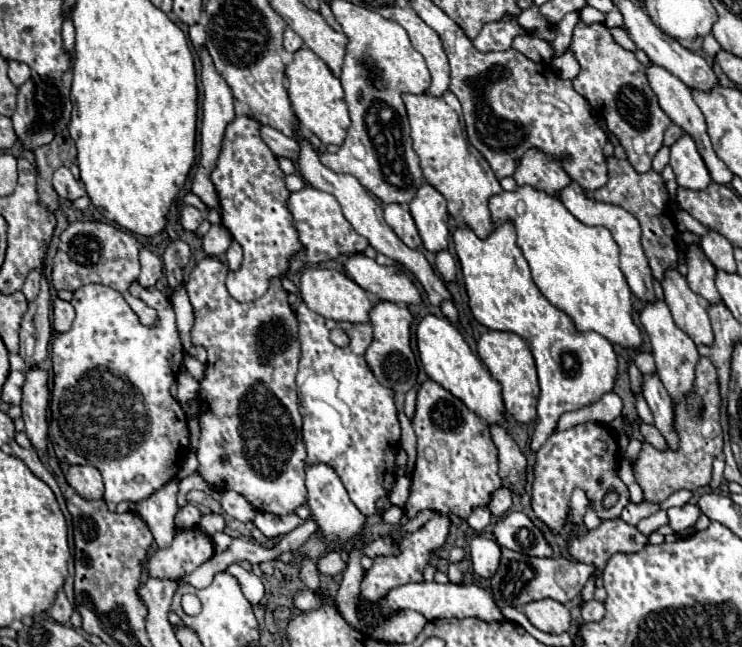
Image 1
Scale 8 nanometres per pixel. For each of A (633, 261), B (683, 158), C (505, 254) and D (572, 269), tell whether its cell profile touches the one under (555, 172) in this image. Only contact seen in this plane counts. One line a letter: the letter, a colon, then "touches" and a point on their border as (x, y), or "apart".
A: touches (563, 188)
B: apart
C: apart
D: touches (539, 190)

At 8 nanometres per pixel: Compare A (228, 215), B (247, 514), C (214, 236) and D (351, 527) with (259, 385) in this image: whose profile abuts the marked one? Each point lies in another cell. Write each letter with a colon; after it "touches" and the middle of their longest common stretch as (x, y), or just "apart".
A: touches (239, 300)
B: touches (242, 496)
C: touches (213, 256)
D: touches (305, 485)

